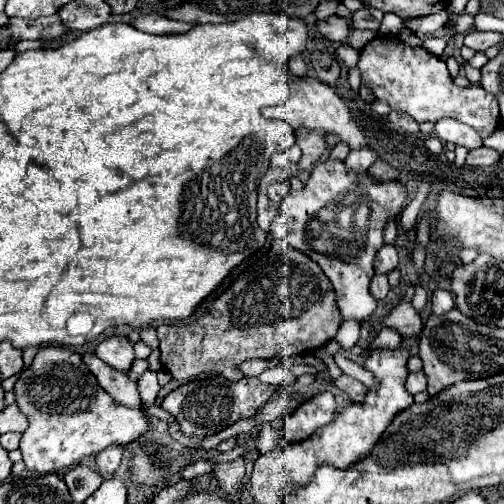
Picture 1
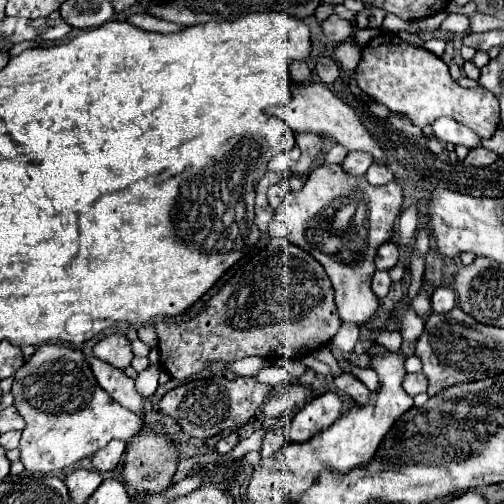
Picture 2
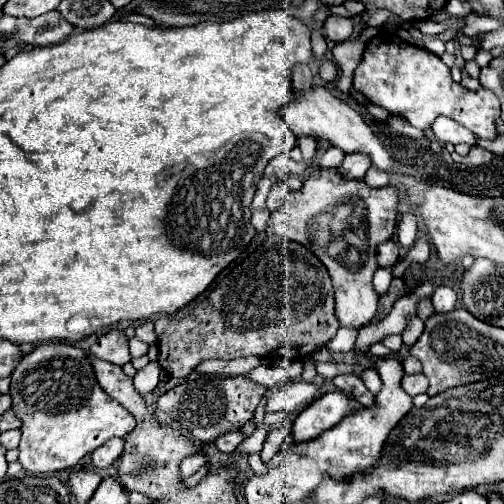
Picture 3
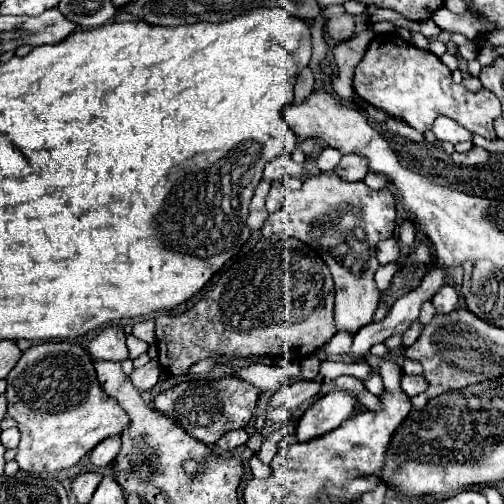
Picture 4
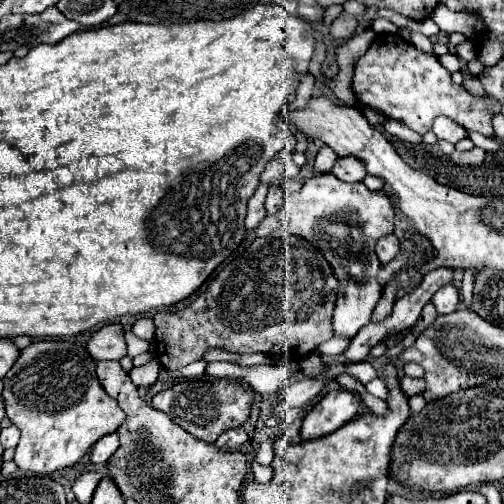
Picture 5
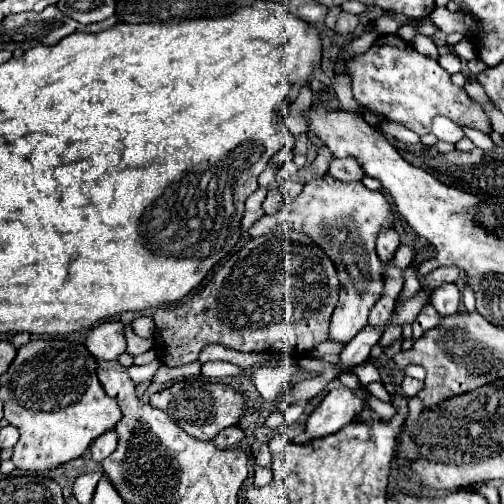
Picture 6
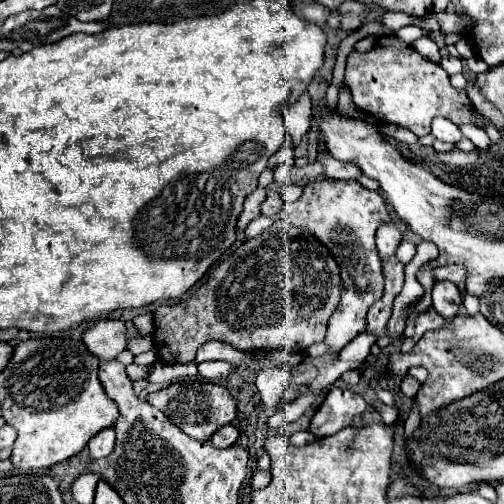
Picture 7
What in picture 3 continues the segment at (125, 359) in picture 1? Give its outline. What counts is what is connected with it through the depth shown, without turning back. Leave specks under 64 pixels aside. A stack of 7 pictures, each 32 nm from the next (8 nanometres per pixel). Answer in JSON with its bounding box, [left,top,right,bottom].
[90,330,132,366]

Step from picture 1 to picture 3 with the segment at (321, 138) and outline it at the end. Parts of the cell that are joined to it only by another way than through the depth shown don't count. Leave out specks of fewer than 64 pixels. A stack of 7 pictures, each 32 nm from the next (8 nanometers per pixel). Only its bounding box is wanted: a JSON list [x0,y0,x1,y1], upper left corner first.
[298,136,318,168]

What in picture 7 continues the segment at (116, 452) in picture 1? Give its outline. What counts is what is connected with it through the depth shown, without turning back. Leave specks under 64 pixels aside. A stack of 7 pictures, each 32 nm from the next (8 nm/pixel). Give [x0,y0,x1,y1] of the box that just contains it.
[88,428,116,460]

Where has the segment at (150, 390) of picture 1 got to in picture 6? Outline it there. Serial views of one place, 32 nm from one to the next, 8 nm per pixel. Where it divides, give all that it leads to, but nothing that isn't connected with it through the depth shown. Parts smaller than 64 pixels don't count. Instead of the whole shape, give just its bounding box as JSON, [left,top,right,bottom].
[128,360,160,384]

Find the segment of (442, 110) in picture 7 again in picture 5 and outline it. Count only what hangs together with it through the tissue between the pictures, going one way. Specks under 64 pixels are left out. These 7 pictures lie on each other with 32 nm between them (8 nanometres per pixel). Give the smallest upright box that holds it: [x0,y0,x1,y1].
[354,34,500,138]

